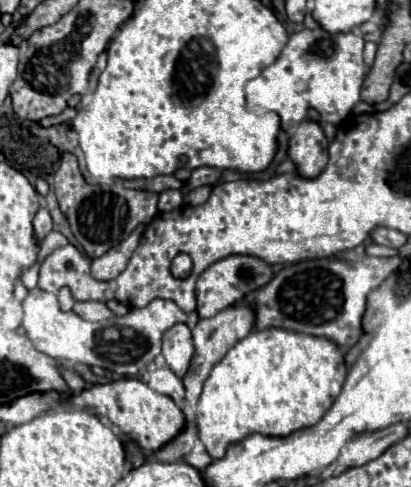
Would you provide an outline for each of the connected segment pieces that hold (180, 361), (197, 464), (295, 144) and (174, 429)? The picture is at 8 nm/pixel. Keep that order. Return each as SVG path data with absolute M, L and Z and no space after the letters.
M179 323L163 335L163 357L167 361L167 367L177 377L183 377L189 371L193 353L195 347L191 339L191 329L187 325Z
M191 453L191 455L183 457L183 461L189 463L191 467L195 467L195 469L205 469L213 459L209 457L209 453Z
M313 121L299 123L289 139L287 155L295 163L297 175L305 179L317 177L327 163L327 139L323 129Z
M123 377L119 381L107 383L107 385L99 385L99 387L91 387L87 389L83 395L79 395L81 401L85 403L97 403L97 409L105 409L103 413L107 417L115 415L115 425L131 439L137 441L143 451L159 451L161 447L165 447L169 441L173 441L181 429L185 427L185 415L183 411L175 405L173 399L169 399L167 395L161 395L157 391L153 391L147 383L143 383L141 379L133 379L133 377Z

